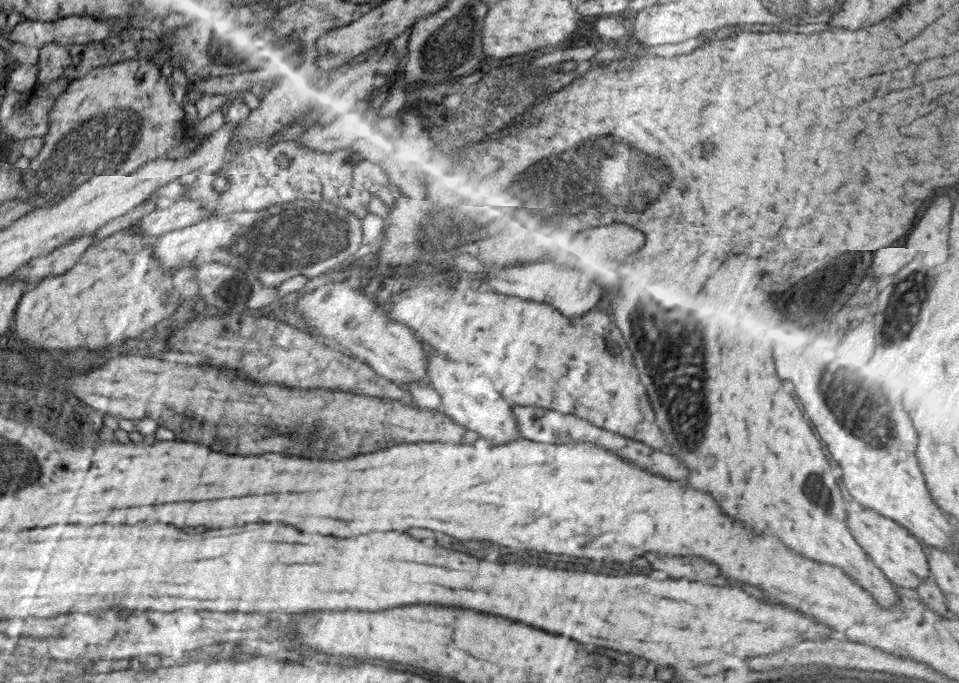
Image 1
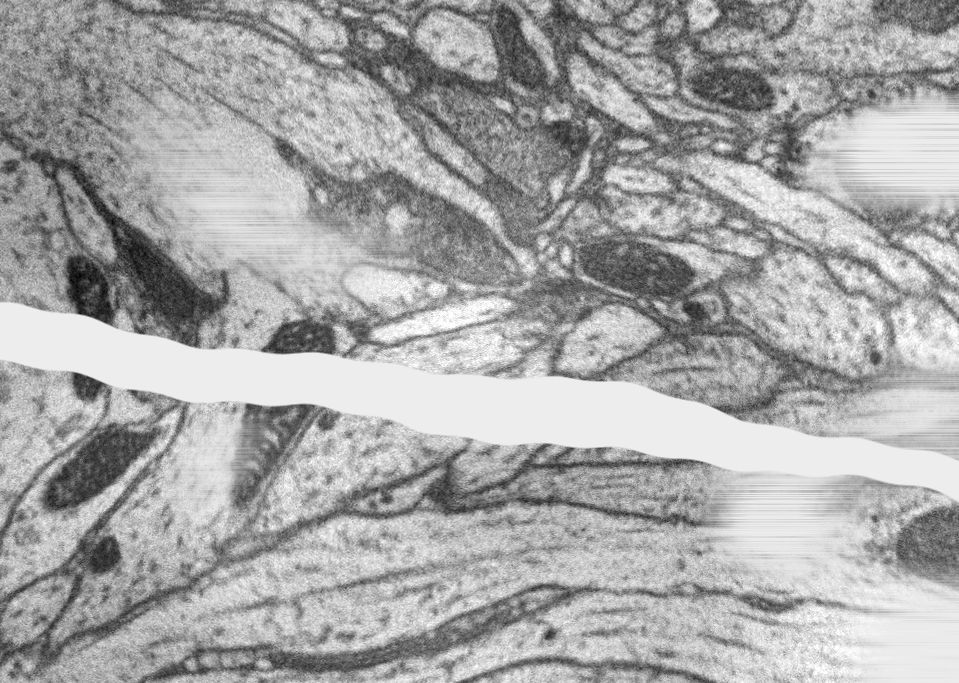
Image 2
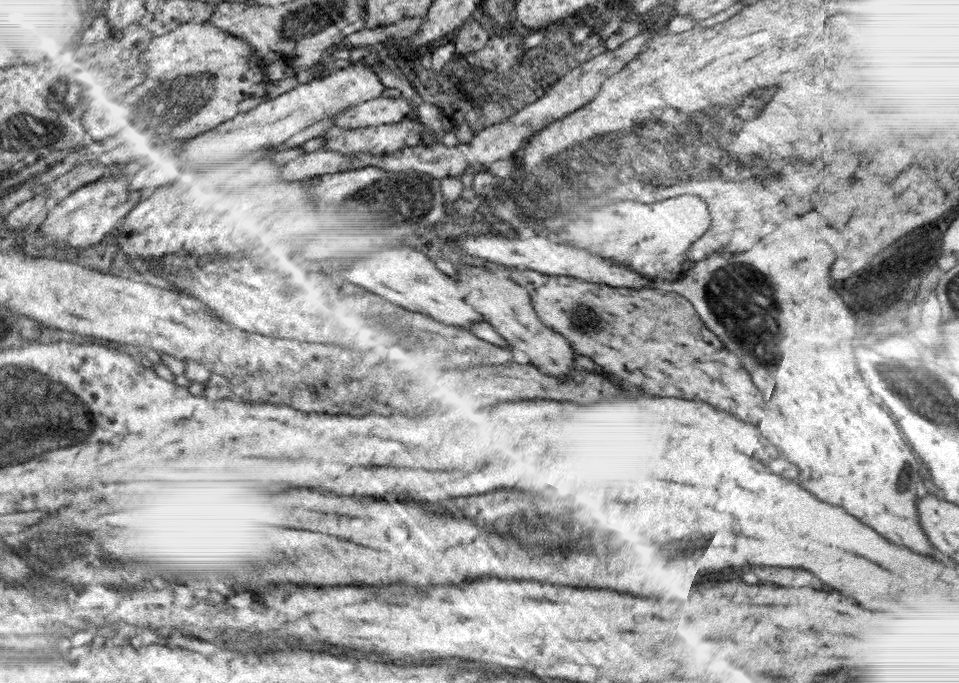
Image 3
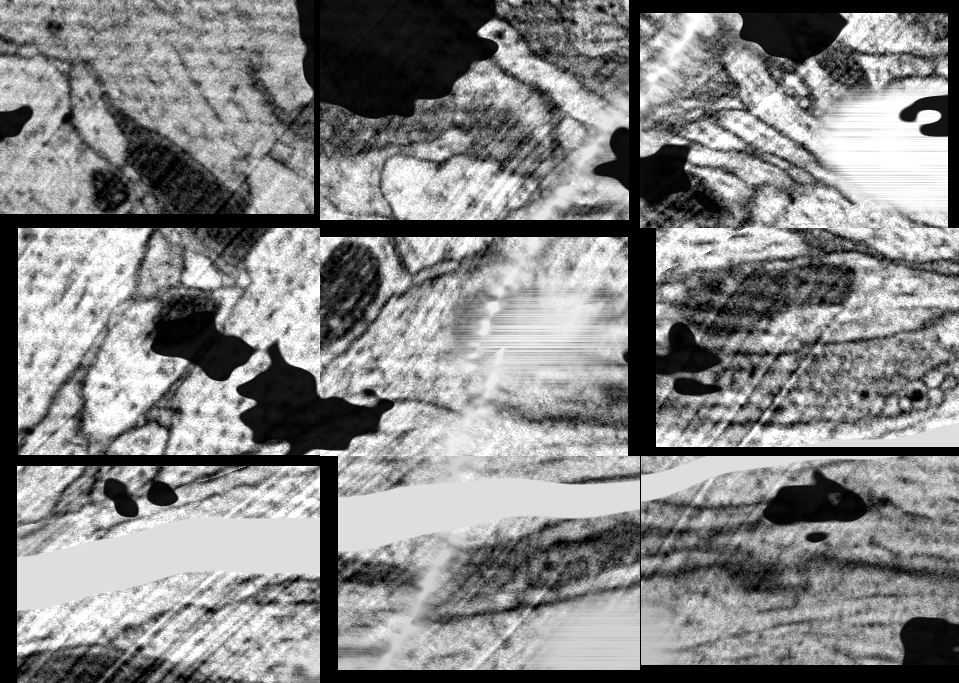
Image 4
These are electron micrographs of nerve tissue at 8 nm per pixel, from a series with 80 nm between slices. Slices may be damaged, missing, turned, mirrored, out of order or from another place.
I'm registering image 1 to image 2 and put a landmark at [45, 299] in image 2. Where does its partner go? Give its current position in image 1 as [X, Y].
[950, 307]

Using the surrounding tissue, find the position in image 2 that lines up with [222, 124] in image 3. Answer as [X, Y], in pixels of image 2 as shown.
[825, 201]

